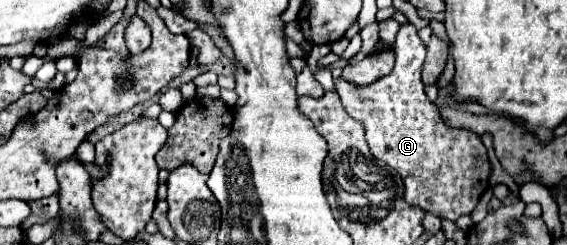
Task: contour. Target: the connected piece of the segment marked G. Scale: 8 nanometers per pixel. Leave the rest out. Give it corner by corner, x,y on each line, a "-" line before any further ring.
411,23
401,25
393,51
395,67
387,77
363,87
339,77
335,79
337,95
347,115
365,127
365,139
373,157
401,175
405,201
439,219
457,221
475,209
481,193
489,185
491,167
487,149
475,133
447,127
437,113
437,105
427,99
421,83
425,45

